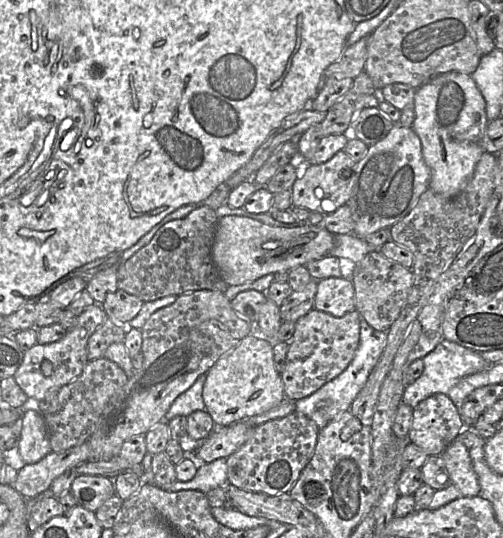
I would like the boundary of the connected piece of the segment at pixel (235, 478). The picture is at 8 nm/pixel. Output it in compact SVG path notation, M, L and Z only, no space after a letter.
M295 411L252 428L246 442L226 458L228 483L270 496L288 493L313 456L319 430L314 421Z

